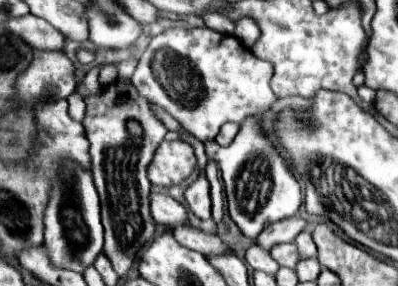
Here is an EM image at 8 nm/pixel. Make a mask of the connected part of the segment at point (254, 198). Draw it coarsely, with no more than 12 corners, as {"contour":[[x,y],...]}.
{"contour":[[256,116],[204,142],[230,218],[256,238],[296,216],[300,184]]}

